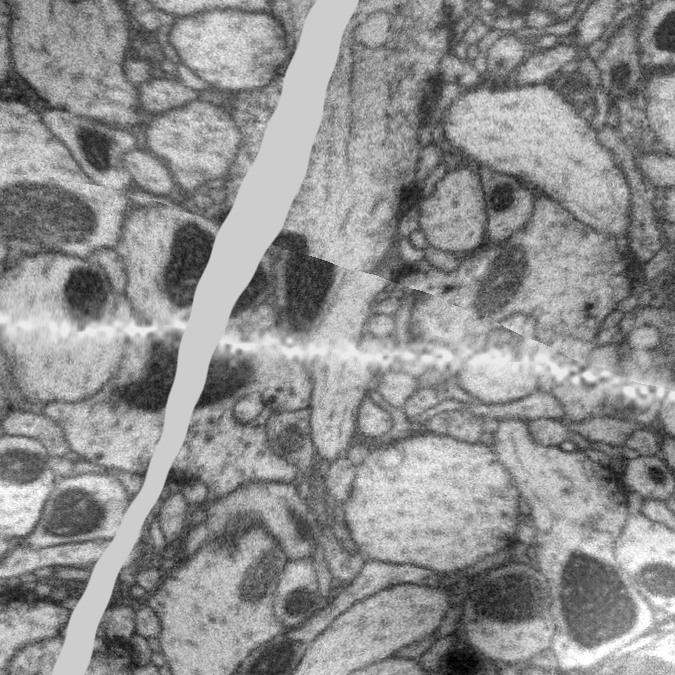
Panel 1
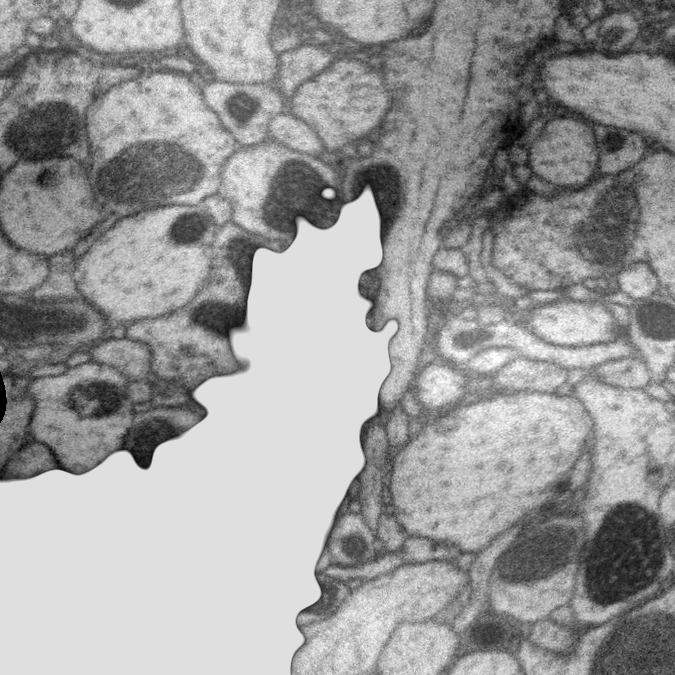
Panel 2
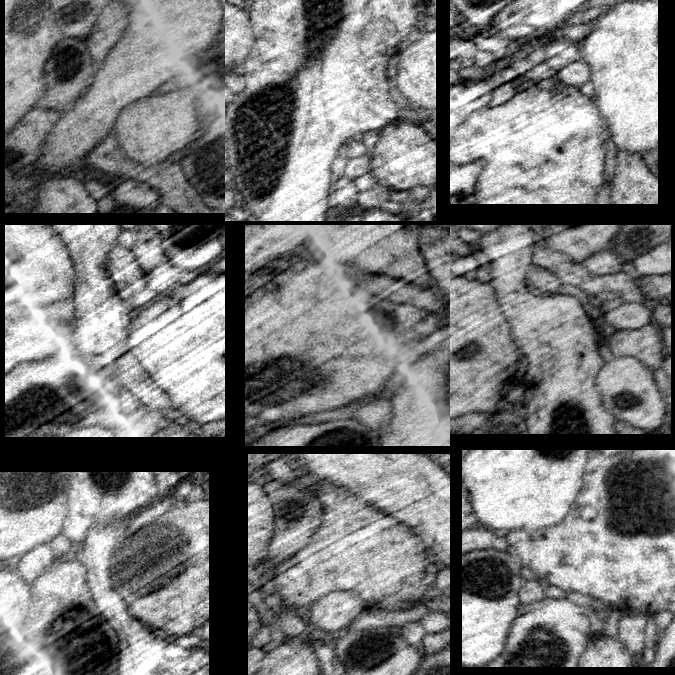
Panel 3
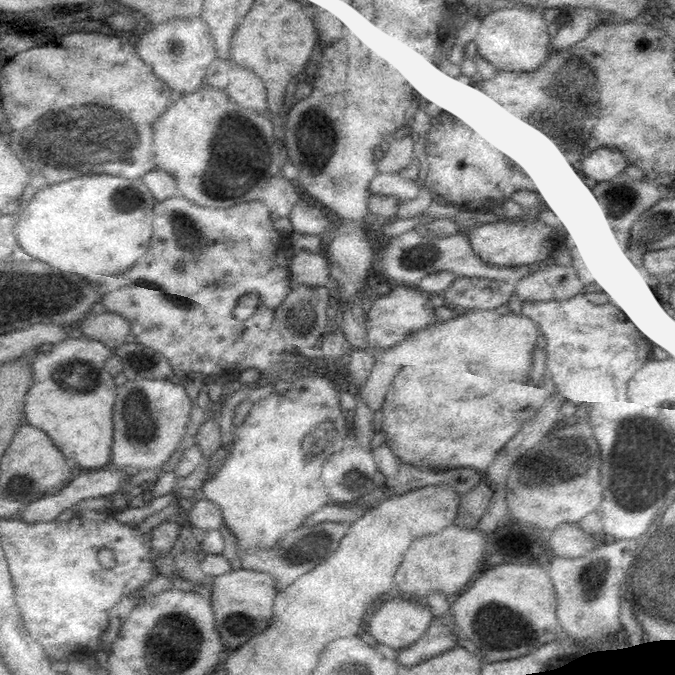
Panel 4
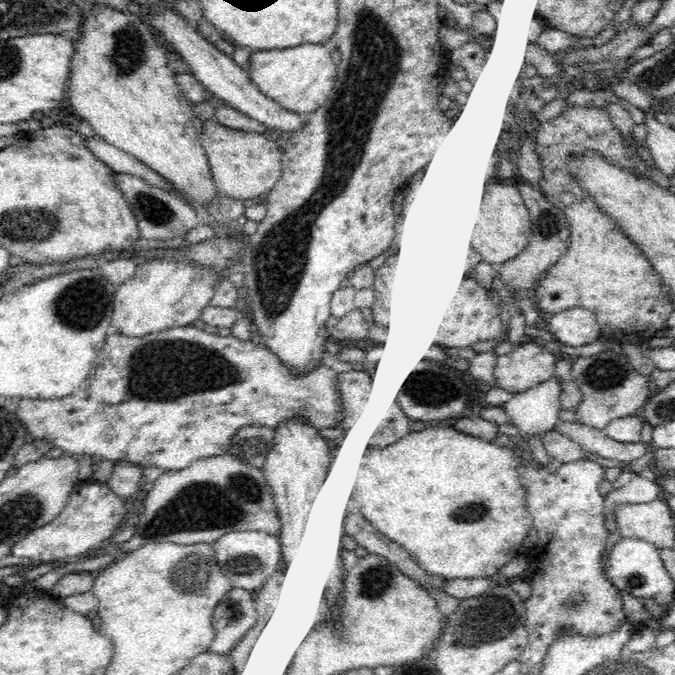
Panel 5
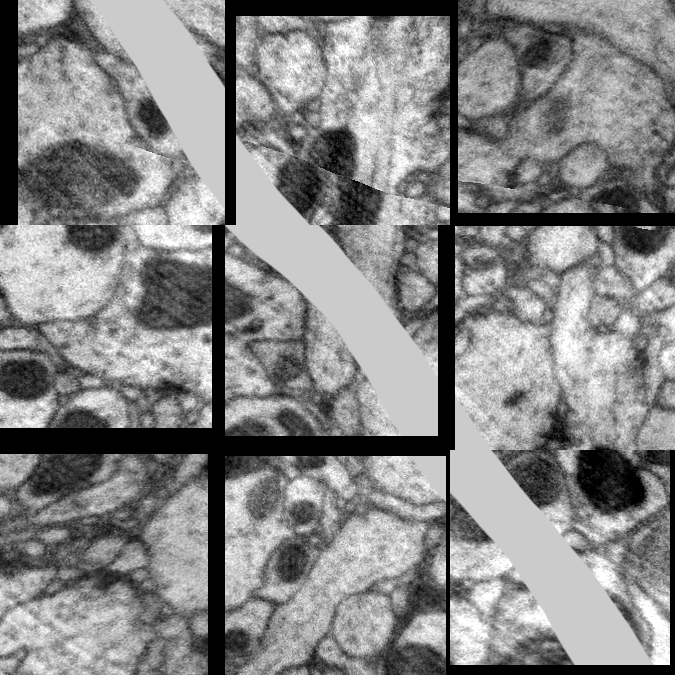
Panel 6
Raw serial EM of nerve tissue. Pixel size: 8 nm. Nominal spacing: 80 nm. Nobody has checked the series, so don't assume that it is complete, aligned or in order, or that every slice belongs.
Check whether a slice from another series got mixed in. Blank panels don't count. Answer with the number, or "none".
none

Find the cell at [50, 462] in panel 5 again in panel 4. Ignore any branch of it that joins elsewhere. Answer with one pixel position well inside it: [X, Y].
[151, 418]

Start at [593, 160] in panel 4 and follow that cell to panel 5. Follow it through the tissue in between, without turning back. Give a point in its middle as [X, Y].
[576, 326]

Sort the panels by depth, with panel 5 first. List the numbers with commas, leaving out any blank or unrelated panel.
5, 3, 6, 1, 2, 4

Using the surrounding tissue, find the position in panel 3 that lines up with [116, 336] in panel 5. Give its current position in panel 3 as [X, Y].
[593, 464]

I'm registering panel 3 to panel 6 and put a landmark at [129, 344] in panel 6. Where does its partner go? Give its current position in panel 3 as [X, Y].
[591, 555]

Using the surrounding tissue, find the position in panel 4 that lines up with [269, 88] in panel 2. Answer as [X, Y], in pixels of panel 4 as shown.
[203, 30]

